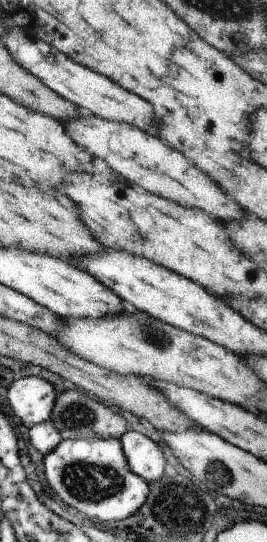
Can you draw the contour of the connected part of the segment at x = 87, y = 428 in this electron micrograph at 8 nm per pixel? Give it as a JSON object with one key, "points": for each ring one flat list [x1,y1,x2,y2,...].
{"points":[[70,389,57,397,56,408,53,410,50,418,52,424,60,431,63,439,81,439,94,440,120,437,127,433,129,424,126,419,118,413,114,413,106,404,103,404,95,397,80,389]]}

